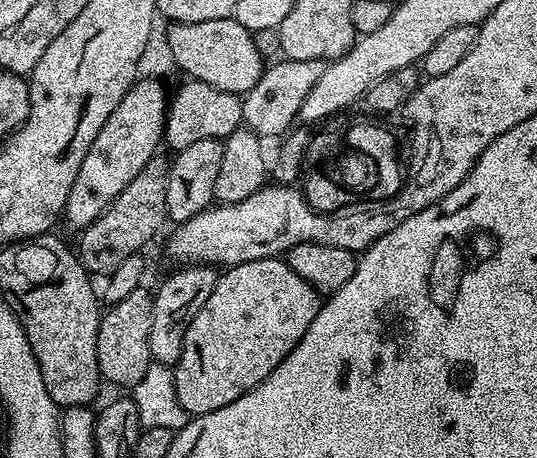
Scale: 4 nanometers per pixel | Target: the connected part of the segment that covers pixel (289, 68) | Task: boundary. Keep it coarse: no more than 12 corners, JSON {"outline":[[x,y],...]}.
{"outline":[[326,61],[268,64],[242,94],[243,125],[282,138]]}

